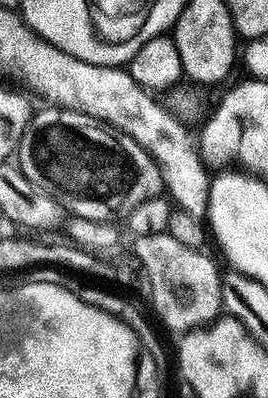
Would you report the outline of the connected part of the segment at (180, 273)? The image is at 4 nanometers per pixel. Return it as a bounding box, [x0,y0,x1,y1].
[132,231,223,334]

